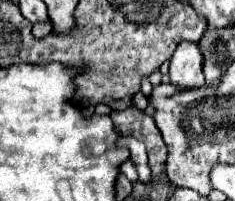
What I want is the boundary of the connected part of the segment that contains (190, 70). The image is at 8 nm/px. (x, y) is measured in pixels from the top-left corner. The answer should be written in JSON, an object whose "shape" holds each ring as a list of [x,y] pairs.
{"shape":[[[182,43],[170,61],[170,83],[180,91],[192,87],[204,87],[202,55],[194,43]]]}

